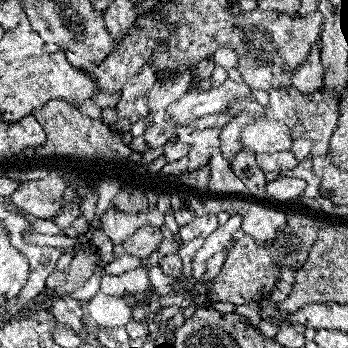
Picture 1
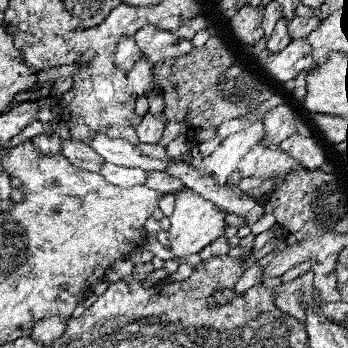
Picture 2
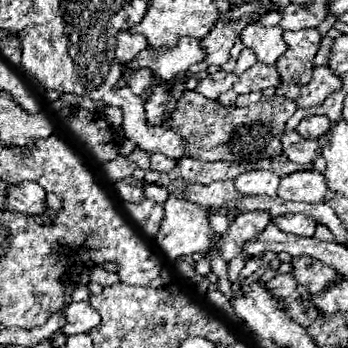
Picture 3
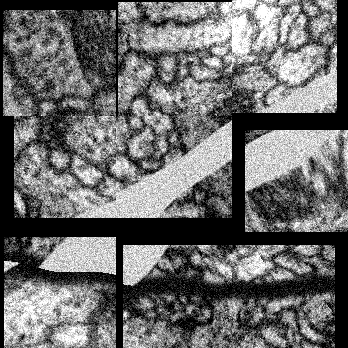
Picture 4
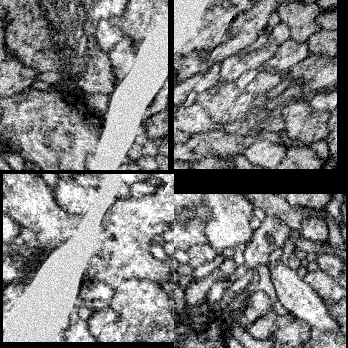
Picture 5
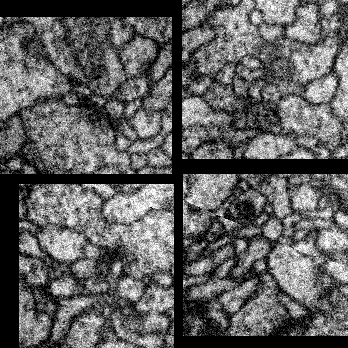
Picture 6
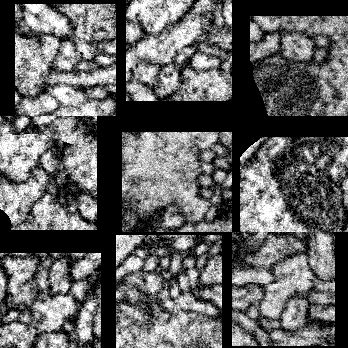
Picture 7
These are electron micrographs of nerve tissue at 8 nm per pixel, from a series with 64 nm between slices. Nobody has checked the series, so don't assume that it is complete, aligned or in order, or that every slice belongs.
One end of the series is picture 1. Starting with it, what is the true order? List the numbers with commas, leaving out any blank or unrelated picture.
1, 6, 5, 3, 7, 4, 2

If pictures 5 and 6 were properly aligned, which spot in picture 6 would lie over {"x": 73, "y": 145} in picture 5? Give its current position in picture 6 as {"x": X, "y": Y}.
{"x": 90, "y": 154}

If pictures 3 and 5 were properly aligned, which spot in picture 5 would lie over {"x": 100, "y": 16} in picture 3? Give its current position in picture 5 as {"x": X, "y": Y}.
{"x": 82, "y": 8}

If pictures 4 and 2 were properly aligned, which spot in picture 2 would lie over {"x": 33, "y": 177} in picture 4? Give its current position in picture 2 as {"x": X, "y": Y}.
{"x": 26, "y": 162}

